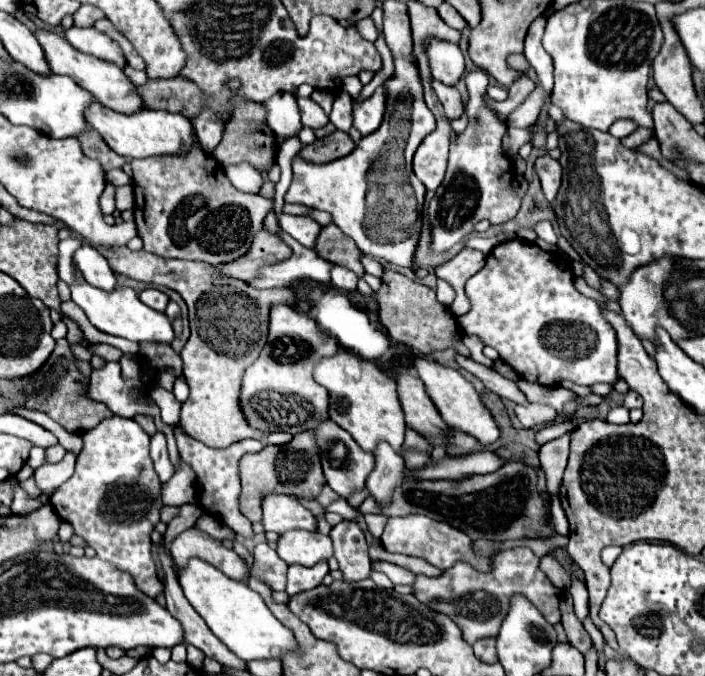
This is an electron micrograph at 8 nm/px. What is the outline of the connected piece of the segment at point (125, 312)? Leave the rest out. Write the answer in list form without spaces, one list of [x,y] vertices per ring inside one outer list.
[[[67,238],[59,244],[59,258],[57,258],[57,274],[63,282],[67,282],[67,286],[71,288],[71,296],[73,296],[73,302],[77,306],[81,306],[87,314],[87,318],[91,320],[91,324],[105,332],[105,334],[111,334],[111,336],[121,336],[121,338],[127,338],[127,340],[133,340],[133,342],[165,342],[169,344],[173,340],[173,328],[171,328],[171,322],[167,318],[165,312],[157,312],[149,306],[145,306],[139,296],[135,294],[133,288],[129,286],[117,286],[115,290],[111,292],[105,292],[101,288],[95,288],[91,284],[87,284],[85,280],[77,280],[75,278],[75,268],[73,268],[73,262],[71,262],[71,256],[73,252],[79,248],[79,240],[75,238]]]

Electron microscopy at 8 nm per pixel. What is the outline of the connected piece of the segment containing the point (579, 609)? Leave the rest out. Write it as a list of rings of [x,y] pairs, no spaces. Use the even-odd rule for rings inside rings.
[[[573,578],[573,588],[569,590],[569,594],[573,596],[577,618],[583,620],[587,616],[587,588],[585,588],[585,584],[581,580]]]

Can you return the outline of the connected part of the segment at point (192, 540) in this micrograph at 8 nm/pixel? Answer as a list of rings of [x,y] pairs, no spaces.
[[[189,528],[175,536],[171,542],[171,556],[179,568],[183,568],[189,558],[197,556],[235,580],[241,580],[247,570],[235,550],[225,548],[221,542],[213,542],[213,538],[199,528]]]

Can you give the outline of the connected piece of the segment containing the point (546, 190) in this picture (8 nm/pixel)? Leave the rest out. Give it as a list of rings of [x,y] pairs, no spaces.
[[[549,154],[537,158],[535,162],[535,170],[539,174],[539,180],[541,180],[541,186],[543,186],[543,194],[549,202],[553,202],[559,186],[561,186],[561,164],[557,160],[553,160]]]

